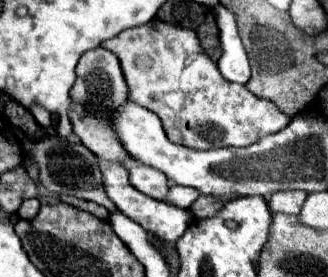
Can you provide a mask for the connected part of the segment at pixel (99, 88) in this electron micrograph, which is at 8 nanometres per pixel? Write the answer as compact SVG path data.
M101 46L93 48L93 50L87 50L81 56L75 72L77 72L77 80L75 80L69 96L71 96L73 104L81 104L87 110L87 114L81 118L71 108L69 118L71 118L71 124L73 124L73 132L79 136L83 146L87 146L93 154L97 154L103 160L109 160L109 162L115 162L115 164L125 164L125 162L133 160L125 152L125 148L121 146L121 142L117 138L117 132L111 124L111 116L109 116L109 114L117 112L117 108L127 104L127 100L129 100L129 88L127 88L127 82L123 78L117 56L113 52L101 48Z

